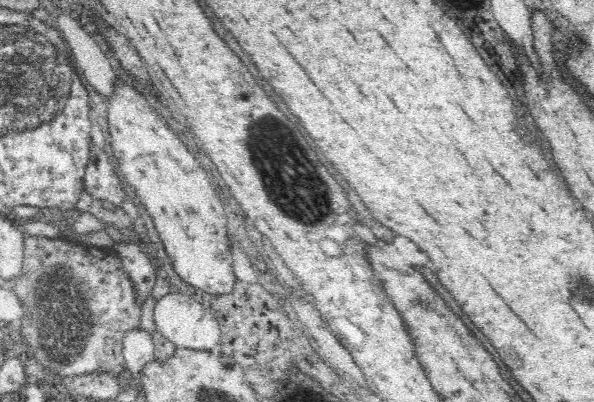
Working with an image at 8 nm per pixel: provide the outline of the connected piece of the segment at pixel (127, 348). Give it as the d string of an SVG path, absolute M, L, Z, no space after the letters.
M141 327L127 331L122 341L122 357L133 377L140 377L145 363L155 359L151 334Z

